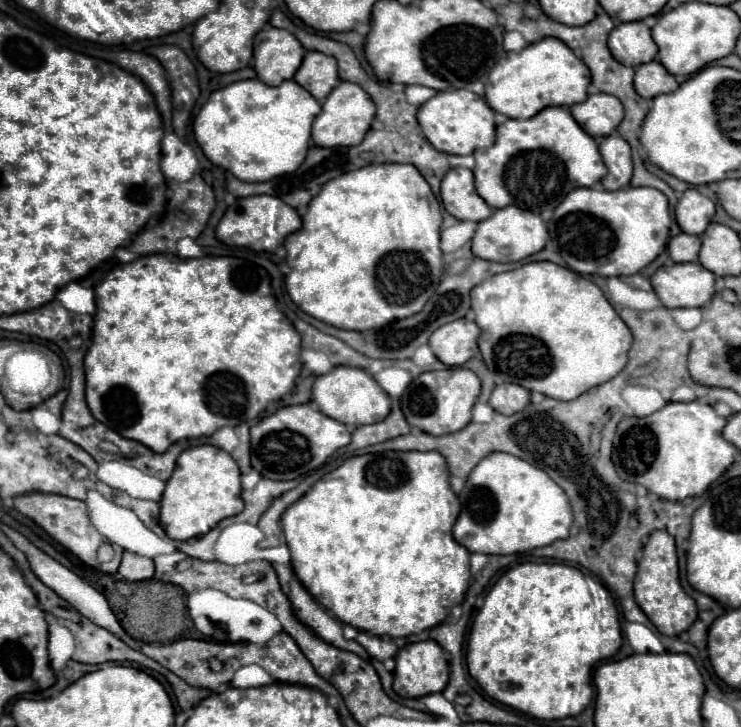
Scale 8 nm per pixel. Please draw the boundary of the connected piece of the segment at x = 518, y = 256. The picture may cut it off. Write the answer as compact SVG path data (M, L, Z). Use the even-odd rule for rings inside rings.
M507 206L501 210L495 210L495 214L489 220L483 220L477 224L477 232L473 236L473 254L485 260L493 262L519 262L531 254L537 254L545 248L549 240L549 232L545 230L545 222L539 214L533 214L529 210Z

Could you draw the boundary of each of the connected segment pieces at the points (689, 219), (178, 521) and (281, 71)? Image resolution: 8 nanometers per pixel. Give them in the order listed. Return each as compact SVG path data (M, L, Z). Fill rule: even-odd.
M695 188L685 190L675 206L677 224L685 234L703 234L713 216L715 204L707 196L699 194Z
M211 444L187 448L179 458L173 476L161 498L159 522L171 540L189 540L207 534L223 518L235 516L243 510L241 500L241 472L237 462L221 448Z
M269 24L255 36L255 72L257 78L269 86L279 86L291 80L299 70L305 56L305 48L299 40L287 32Z

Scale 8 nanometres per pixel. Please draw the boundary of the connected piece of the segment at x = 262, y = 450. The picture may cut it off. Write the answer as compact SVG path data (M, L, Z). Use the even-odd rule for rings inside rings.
M307 404L285 406L251 428L251 466L265 478L293 480L309 470L319 468L335 450L347 446L349 442L351 430L345 424Z

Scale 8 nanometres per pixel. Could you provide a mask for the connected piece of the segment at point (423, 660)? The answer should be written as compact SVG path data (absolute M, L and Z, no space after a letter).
M423 640L423 642L413 642L407 644L405 648L399 650L399 654L395 656L395 682L393 682L393 690L401 696L401 698L421 698L433 692L443 692L443 688L447 686L447 678L449 678L449 664L445 658L443 648L435 642L435 640Z

